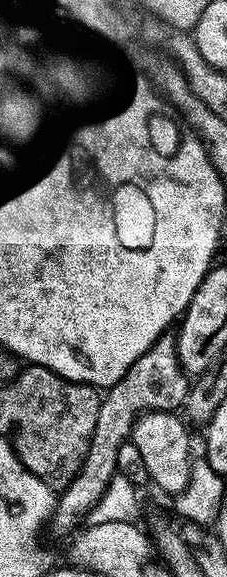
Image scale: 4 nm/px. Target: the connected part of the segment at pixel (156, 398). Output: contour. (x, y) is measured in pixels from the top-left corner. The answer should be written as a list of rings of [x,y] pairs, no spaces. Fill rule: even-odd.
[[[169,334],[163,335],[153,343],[151,350],[147,350],[147,354],[143,354],[143,358],[133,363],[120,382],[104,393],[87,458],[77,477],[56,497],[51,528],[68,537],[88,517],[89,511],[99,502],[108,483],[117,474],[119,450],[132,437],[135,422],[144,412],[177,412],[190,394],[191,380],[177,357],[176,339]]]

